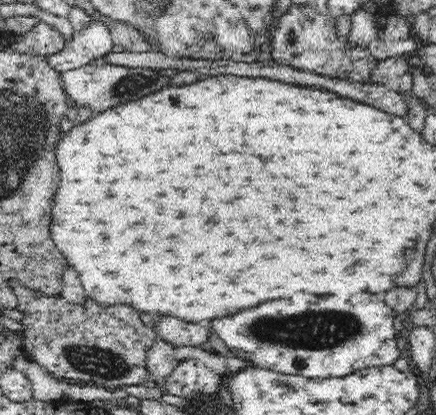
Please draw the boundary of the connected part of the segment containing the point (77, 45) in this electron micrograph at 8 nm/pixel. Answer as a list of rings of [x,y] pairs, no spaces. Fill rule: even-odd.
[[[91,18],[83,28],[74,31],[69,39],[68,53],[54,53],[48,57],[47,62],[56,73],[62,75],[74,67],[98,63],[97,57],[109,52],[112,46],[112,36],[106,24]],[[68,61],[72,65],[66,65]]]

